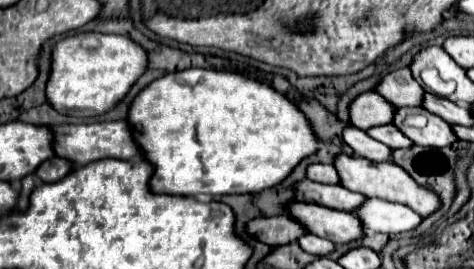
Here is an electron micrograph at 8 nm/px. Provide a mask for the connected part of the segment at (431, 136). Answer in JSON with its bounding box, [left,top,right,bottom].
[392,107,458,147]

